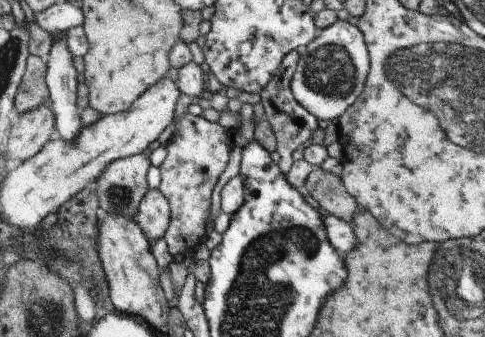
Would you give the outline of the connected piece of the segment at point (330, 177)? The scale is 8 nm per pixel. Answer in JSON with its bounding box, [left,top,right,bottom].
[304,165,360,224]

